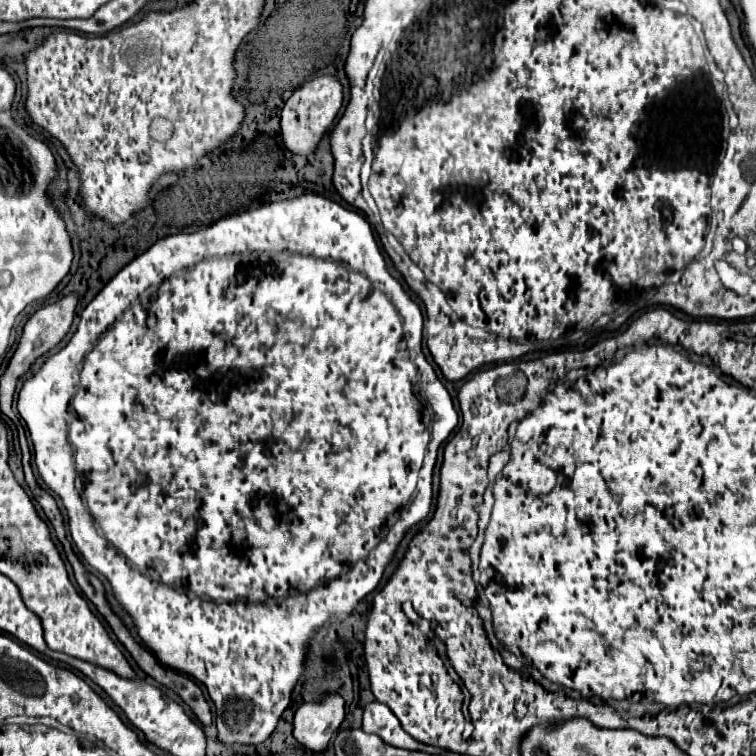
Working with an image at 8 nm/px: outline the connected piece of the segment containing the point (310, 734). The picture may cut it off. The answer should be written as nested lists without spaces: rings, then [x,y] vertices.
[[[337,694],[327,696],[319,704],[303,704],[295,712],[293,736],[299,744],[313,752],[327,750],[337,728],[345,720],[343,698]]]

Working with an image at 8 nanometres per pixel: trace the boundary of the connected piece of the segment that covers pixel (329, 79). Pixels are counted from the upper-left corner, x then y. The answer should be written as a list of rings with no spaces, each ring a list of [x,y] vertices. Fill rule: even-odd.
[[[321,76],[297,88],[291,94],[291,98],[285,102],[285,108],[281,114],[281,130],[283,130],[285,146],[295,154],[305,154],[305,156],[315,152],[319,140],[333,124],[341,104],[343,104],[343,88],[339,80],[333,76]]]

